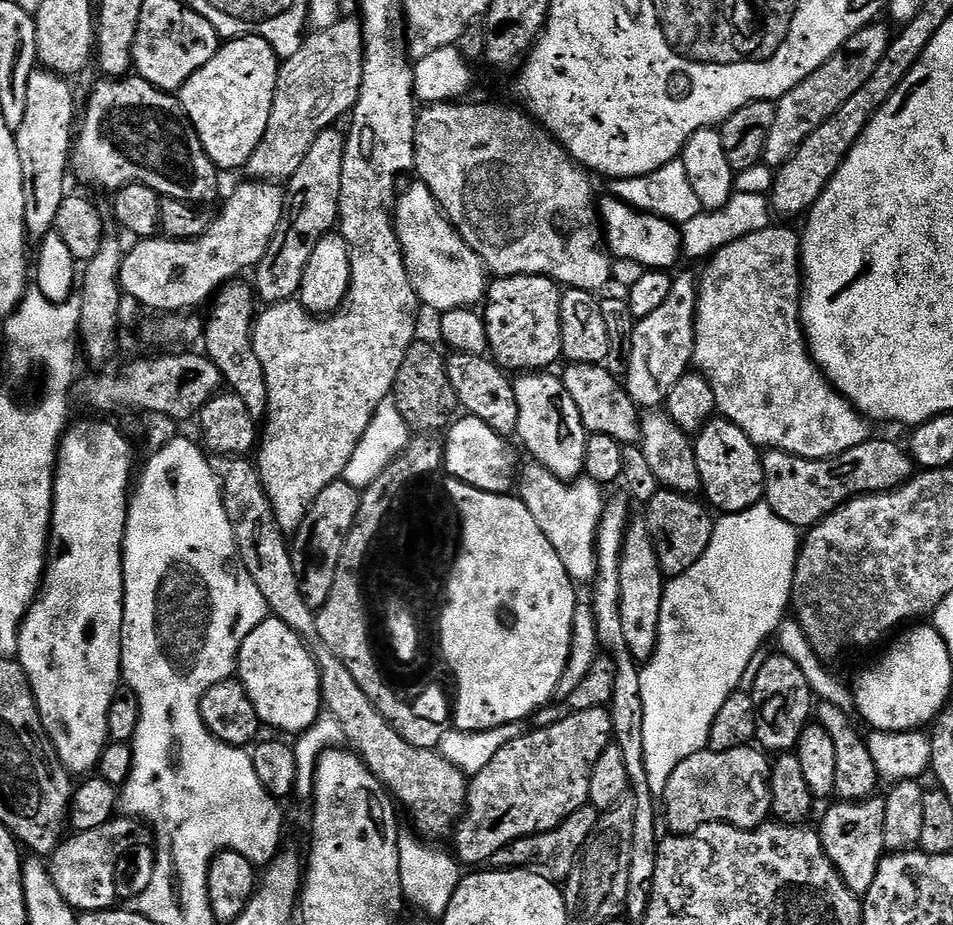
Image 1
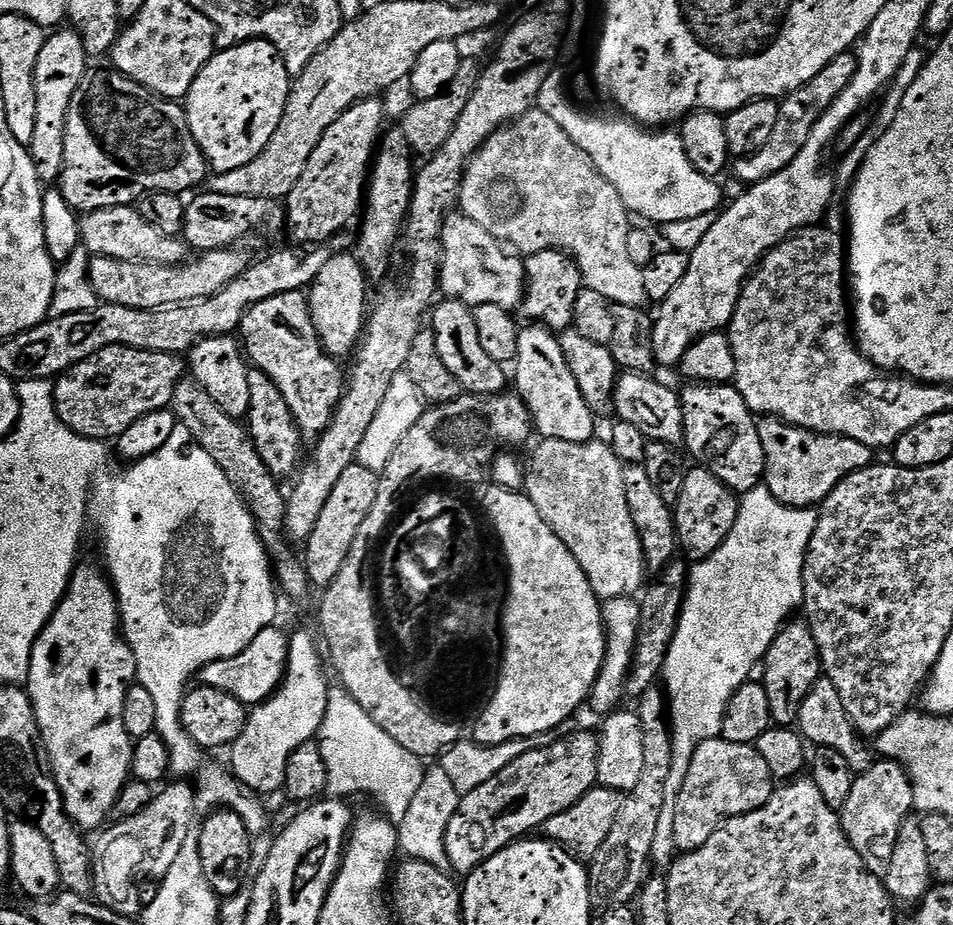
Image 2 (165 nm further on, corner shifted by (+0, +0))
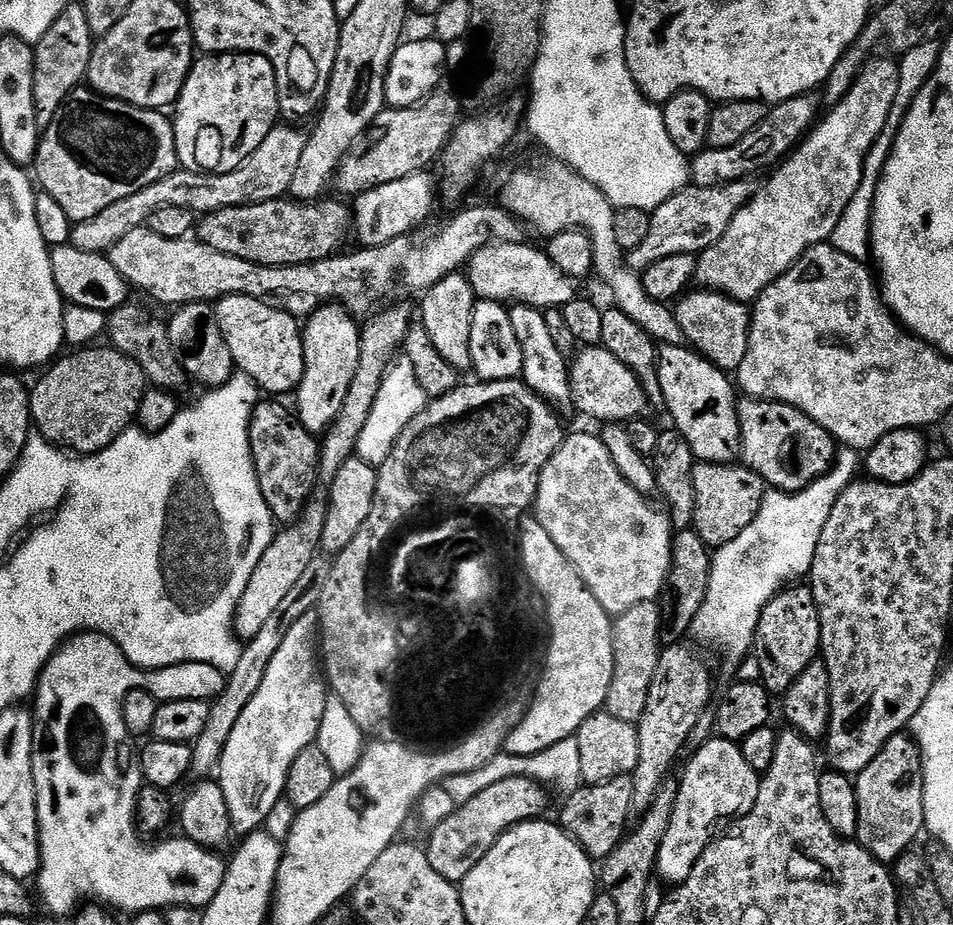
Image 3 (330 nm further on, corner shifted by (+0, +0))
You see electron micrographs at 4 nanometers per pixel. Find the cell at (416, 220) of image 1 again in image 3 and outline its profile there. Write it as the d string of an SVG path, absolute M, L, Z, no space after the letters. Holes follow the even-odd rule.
M531 243L488 244L473 254L466 275L480 300L519 302L529 308L559 308L577 299L577 281L548 257L547 251L531 248Z

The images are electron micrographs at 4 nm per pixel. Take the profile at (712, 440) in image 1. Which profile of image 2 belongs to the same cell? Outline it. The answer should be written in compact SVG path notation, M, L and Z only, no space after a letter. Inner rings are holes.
M693 383L688 386L688 389L683 389L682 395L680 397L680 405L684 407L684 443L683 447L688 448L688 452L693 456L695 463L699 467L704 468L710 474L714 474L714 478L718 478L720 481L729 488L731 492L737 494L743 494L754 490L755 488L761 487L764 478L764 467L766 466L766 454L762 450L762 438L760 437L760 426L757 417L751 412L746 406L746 402L742 398L742 394L735 386L729 386L726 384L698 384Z

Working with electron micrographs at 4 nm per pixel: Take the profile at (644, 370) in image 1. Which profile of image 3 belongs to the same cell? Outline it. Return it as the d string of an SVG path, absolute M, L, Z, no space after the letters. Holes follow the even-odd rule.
M869 59L860 69L847 94L771 173L768 185L734 214L724 237L699 253L695 283L701 289L723 292L741 302L755 302L807 248L831 241L834 226L838 226L862 182L864 160L878 134L882 134L886 118L890 118L890 106L894 106L894 94L898 94L899 63L876 59Z

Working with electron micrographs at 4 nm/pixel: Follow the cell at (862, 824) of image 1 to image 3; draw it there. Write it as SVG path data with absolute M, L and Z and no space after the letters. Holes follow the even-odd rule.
M911 735L891 736L882 746L882 750L862 770L854 780L858 798L858 826L854 837L855 843L861 844L875 860L894 862L899 856L909 851L912 844L925 831L923 816L923 762L920 748Z

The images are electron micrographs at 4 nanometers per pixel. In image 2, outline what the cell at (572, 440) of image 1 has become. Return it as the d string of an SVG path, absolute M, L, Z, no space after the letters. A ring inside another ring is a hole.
M532 322L519 329L520 337L516 343L516 376L514 372L514 388L521 400L528 407L528 412L532 415L532 422L535 431L546 440L561 440L562 442L574 442L575 444L586 444L597 435L596 425L598 420L586 404L586 399L582 398L582 393L578 390L578 384L574 380L574 375L566 366L566 360L562 354L557 335L545 328L543 325Z

